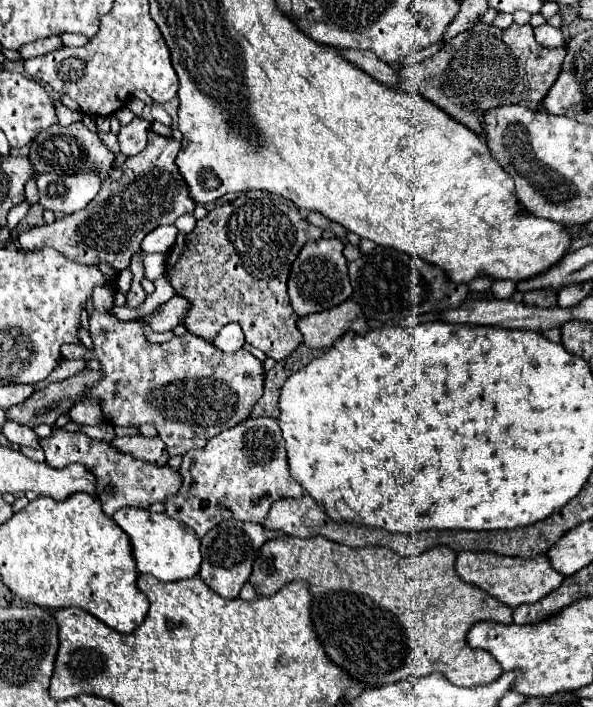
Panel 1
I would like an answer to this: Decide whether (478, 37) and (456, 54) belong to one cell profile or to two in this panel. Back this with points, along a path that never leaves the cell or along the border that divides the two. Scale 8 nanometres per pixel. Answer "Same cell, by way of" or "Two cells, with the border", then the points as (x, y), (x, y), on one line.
Same cell, by way of (466, 47)

